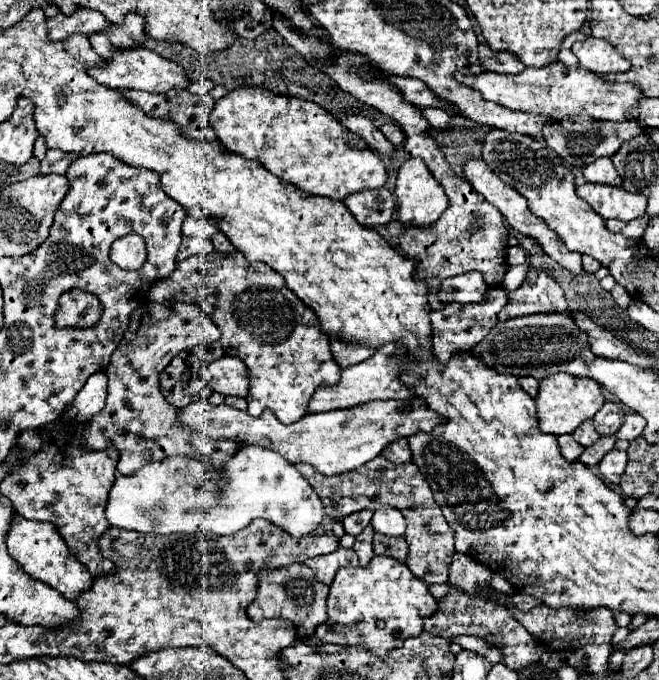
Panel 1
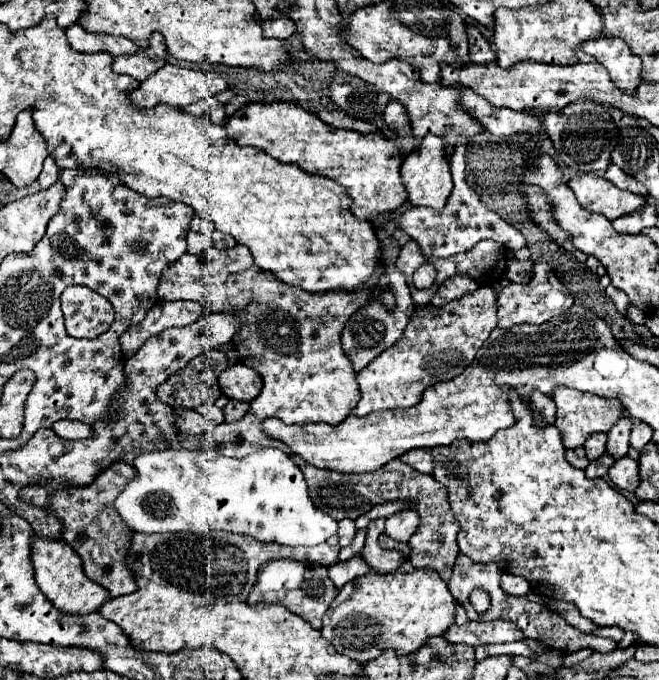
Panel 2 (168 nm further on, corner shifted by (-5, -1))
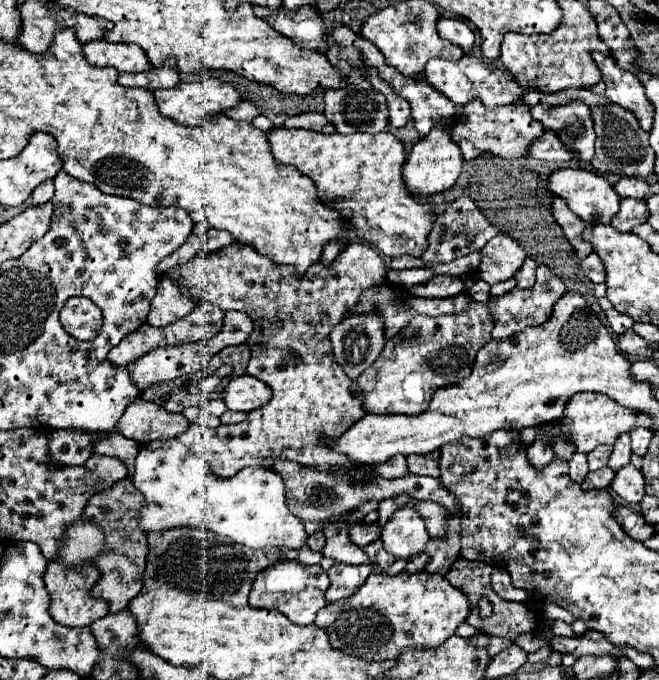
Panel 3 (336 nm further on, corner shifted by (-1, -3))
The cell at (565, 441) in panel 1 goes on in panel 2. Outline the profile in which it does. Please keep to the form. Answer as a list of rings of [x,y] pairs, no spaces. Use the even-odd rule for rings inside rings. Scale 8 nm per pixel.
[[[583,447],[569,449],[569,451],[567,451],[567,461],[569,461],[573,467],[577,467],[577,469],[585,469],[585,467],[589,465],[589,459],[587,459]]]

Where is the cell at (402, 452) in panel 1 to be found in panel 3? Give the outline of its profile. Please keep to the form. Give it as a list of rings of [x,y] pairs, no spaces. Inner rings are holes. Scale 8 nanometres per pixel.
[[[439,451],[427,453],[427,455],[409,455],[407,467],[415,475],[439,475]]]

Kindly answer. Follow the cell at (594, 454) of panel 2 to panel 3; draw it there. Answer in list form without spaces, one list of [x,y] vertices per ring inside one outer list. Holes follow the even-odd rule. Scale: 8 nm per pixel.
[[[599,445],[597,449],[593,449],[593,451],[587,455],[589,469],[591,469],[591,471],[597,471],[597,469],[605,467],[605,465],[607,465],[607,459],[609,459],[609,453],[611,453],[611,447],[609,447],[609,445]]]

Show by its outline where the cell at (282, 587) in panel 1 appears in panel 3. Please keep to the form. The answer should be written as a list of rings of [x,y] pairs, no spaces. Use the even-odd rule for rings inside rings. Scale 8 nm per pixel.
[[[277,561],[275,565],[257,573],[253,589],[249,593],[249,605],[257,609],[279,609],[295,625],[311,625],[317,617],[317,611],[327,605],[325,591],[329,587],[329,577],[321,565],[301,565],[297,561]]]

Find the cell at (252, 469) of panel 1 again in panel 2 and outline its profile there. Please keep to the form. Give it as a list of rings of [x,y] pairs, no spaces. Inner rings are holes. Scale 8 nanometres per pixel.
[[[275,447],[259,449],[245,459],[223,457],[217,451],[207,449],[165,449],[137,457],[133,461],[133,467],[137,469],[137,477],[117,497],[117,509],[129,529],[139,533],[227,531],[253,537],[261,543],[279,543],[291,547],[319,545],[337,533],[337,521],[317,509],[309,499],[301,469],[291,461],[287,453]]]

